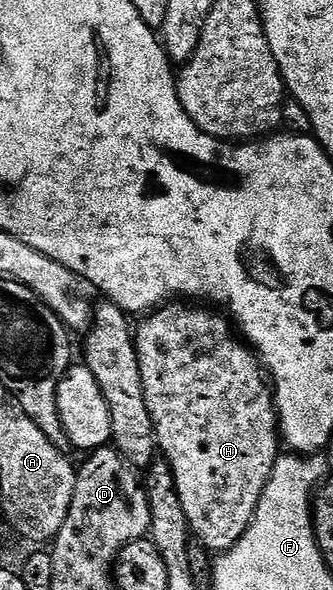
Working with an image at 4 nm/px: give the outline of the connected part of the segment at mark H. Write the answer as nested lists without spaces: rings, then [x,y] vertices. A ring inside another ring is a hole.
[[[198,303],[163,304],[149,315],[143,316],[139,320],[142,321],[139,325],[137,322],[136,332],[134,333],[134,350],[138,352],[140,379],[144,387],[144,399],[148,407],[148,415],[154,424],[156,445],[161,456],[172,467],[172,475],[176,479],[176,491],[180,495],[180,503],[186,512],[186,522],[189,523],[191,534],[196,538],[197,544],[202,545],[206,550],[219,554],[234,546],[246,534],[246,529],[252,523],[254,512],[260,503],[264,487],[274,469],[274,462],[280,456],[280,450],[278,450],[278,445],[280,449],[280,434],[278,432],[278,412],[274,407],[272,385],[263,370],[262,362],[258,360],[253,349],[247,347],[235,336],[232,332],[231,322],[221,312],[218,312],[218,314],[213,313],[213,311],[218,312],[213,308],[203,307]]]

